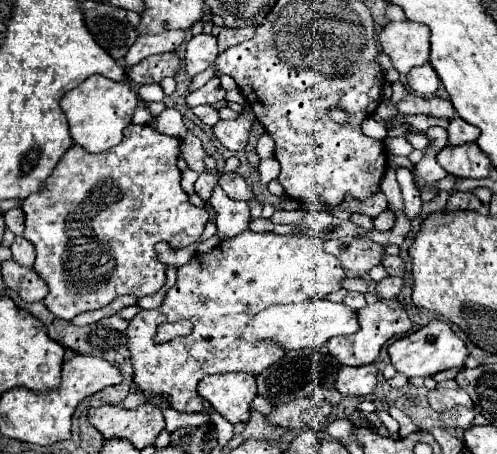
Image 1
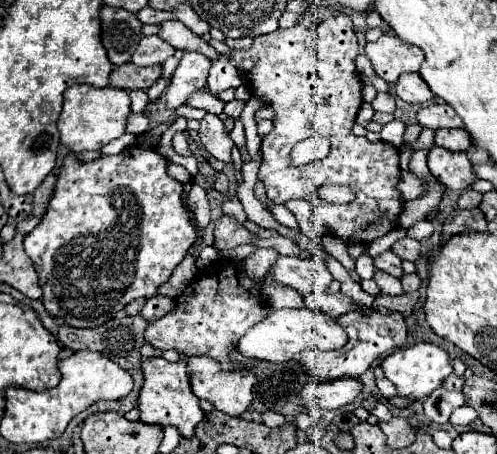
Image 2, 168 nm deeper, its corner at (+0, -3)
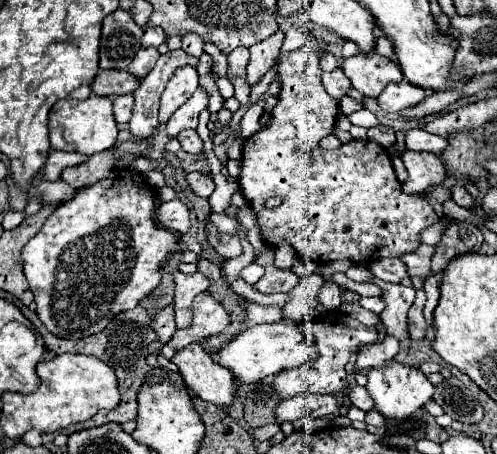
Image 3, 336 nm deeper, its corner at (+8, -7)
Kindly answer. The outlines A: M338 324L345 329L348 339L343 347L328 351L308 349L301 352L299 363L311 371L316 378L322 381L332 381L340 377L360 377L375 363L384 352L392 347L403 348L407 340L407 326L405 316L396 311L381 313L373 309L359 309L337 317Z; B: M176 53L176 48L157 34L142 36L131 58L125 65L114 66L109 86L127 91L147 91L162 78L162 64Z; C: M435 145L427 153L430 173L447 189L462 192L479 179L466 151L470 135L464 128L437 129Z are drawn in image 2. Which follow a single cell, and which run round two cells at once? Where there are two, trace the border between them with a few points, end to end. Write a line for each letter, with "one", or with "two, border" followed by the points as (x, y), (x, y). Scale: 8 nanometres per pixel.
A: one
B: two, border (131, 62), (137, 66), (161, 64)
C: two, border (434, 145), (449, 150), (465, 152)

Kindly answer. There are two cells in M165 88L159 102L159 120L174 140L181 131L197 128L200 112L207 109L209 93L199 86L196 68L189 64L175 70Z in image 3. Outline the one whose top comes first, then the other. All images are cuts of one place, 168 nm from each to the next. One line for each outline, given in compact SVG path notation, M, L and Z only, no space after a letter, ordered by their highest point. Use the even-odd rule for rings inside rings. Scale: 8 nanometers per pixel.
M186 64L175 70L160 97L160 124L166 125L172 114L192 97L198 87L199 78L195 67Z
M199 86L195 93L177 109L172 118L166 123L166 132L170 138L174 140L178 133L185 129L197 128L199 125L199 115L204 109L207 109L209 102L209 93L204 87Z

